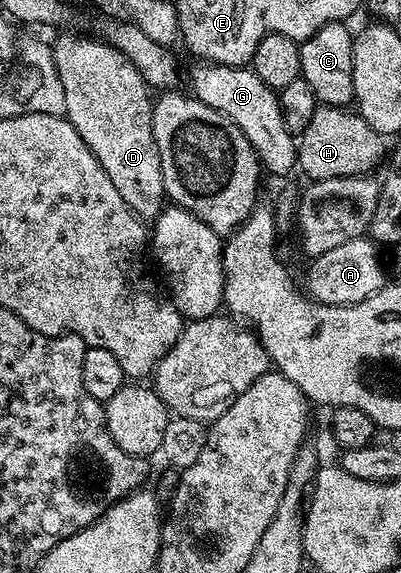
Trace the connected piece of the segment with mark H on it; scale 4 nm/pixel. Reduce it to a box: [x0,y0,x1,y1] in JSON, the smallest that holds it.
[297,105,384,180]

